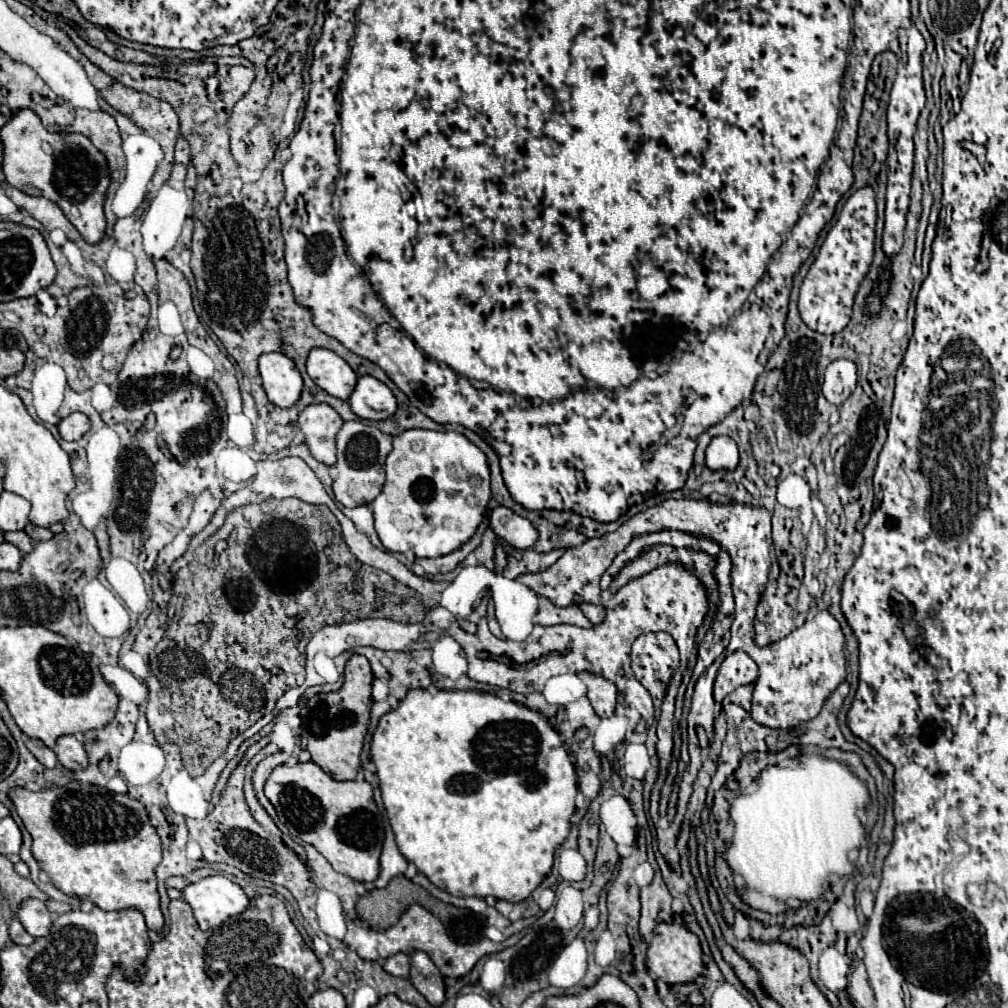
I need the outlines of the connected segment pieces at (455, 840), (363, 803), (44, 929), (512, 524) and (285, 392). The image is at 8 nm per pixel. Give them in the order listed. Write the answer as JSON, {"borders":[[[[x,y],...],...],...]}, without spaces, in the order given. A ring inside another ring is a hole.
{"borders":[[[[410,690],[400,700],[400,706],[396,710],[390,710],[380,718],[372,734],[370,756],[376,764],[386,816],[392,826],[394,840],[398,840],[398,850],[402,852],[402,856],[406,856],[408,862],[416,864],[418,872],[422,872],[436,888],[460,898],[486,898],[492,894],[498,900],[508,900],[516,904],[526,900],[532,894],[532,890],[544,880],[544,876],[552,870],[554,850],[564,842],[564,838],[570,832],[570,816],[574,812],[574,796],[578,786],[576,772],[570,762],[566,746],[560,742],[558,732],[550,728],[550,722],[540,712],[477,690],[438,690],[436,694],[430,694],[428,690]]],[[[306,762],[276,766],[264,784],[264,794],[276,808],[278,820],[286,826],[286,832],[292,838],[312,844],[336,872],[356,882],[374,882],[378,878],[384,828],[378,818],[376,838],[376,804],[368,782],[338,782],[314,762]]],[[[36,898],[26,900],[22,904],[22,908],[18,910],[18,920],[26,928],[26,932],[30,936],[34,936],[34,938],[48,936],[50,924],[52,924],[52,916],[50,916],[46,904],[40,902],[40,900],[36,900]]],[[[496,506],[490,512],[490,528],[498,538],[506,540],[510,546],[520,550],[532,548],[532,544],[538,540],[536,528],[526,518],[514,514],[504,506]]],[[[280,352],[262,354],[258,358],[258,370],[266,396],[272,404],[280,408],[290,408],[298,402],[302,392],[302,378],[290,358]]]]}

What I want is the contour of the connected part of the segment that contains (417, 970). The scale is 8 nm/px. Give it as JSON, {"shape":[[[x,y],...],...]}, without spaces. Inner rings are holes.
{"shape":[[[414,952],[410,956],[410,982],[414,988],[432,1004],[444,1004],[444,978],[440,970],[432,964],[426,952]]]}

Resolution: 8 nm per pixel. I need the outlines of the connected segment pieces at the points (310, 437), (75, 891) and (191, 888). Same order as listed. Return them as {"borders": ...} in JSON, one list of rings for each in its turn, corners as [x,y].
{"borders":[[[[310,404],[298,414],[298,428],[306,436],[304,444],[308,446],[310,454],[326,464],[336,464],[336,432],[342,426],[342,418],[338,412],[328,404]]],[[[72,780],[66,786],[32,792],[26,788],[12,788],[8,798],[16,806],[26,830],[32,836],[32,854],[42,870],[52,878],[52,884],[68,896],[90,900],[102,910],[136,908],[144,914],[146,922],[164,922],[160,912],[160,898],[156,890],[154,868],[162,860],[160,838],[148,822],[144,806],[128,794],[114,794],[100,786]]],[[[220,874],[188,884],[182,890],[182,898],[190,904],[202,930],[222,924],[230,916],[244,912],[248,906],[244,890]]]]}

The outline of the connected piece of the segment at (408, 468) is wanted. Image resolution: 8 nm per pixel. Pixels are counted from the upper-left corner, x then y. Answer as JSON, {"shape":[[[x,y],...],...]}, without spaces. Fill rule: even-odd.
{"shape":[[[406,430],[394,438],[394,448],[386,458],[386,482],[380,496],[370,504],[380,542],[390,552],[412,550],[418,558],[436,558],[460,548],[482,522],[490,500],[490,468],[486,456],[466,436],[458,432]]]}

